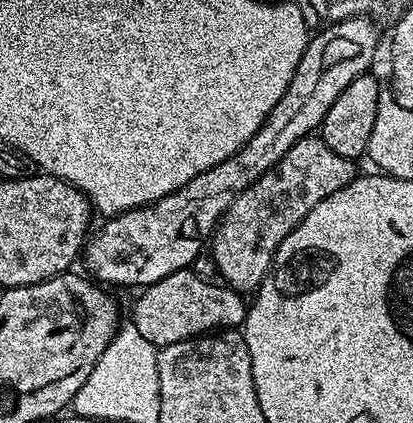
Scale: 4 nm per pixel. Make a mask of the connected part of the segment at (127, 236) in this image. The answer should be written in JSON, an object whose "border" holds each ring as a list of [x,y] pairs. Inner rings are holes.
{"border":[[[367,16],[346,18],[324,25],[320,34],[312,33],[301,56],[301,64],[297,64],[297,72],[293,72],[293,80],[289,80],[289,88],[285,88],[285,96],[281,96],[281,100],[277,102],[273,112],[269,112],[265,124],[257,128],[255,135],[241,149],[233,152],[229,160],[221,160],[221,164],[201,172],[201,176],[193,176],[193,180],[177,188],[177,192],[152,202],[149,206],[138,206],[136,210],[127,210],[124,214],[108,217],[104,221],[107,223],[99,231],[96,229],[85,243],[86,273],[108,287],[142,288],[157,284],[157,280],[165,280],[165,276],[173,272],[194,267],[194,262],[198,260],[202,250],[204,253],[229,204],[233,204],[233,200],[237,200],[237,196],[241,196],[241,192],[245,192],[245,188],[249,188],[253,180],[261,180],[261,176],[265,176],[265,172],[269,172],[269,168],[273,168],[273,164],[277,164],[277,160],[281,160],[281,156],[285,156],[285,152],[289,152],[289,148],[293,148],[297,140],[314,135],[323,125],[325,112],[333,108],[333,100],[337,100],[337,96],[345,92],[345,88],[349,88],[349,84],[353,84],[357,76],[372,69],[375,49],[379,46],[379,30],[369,19]]]}

